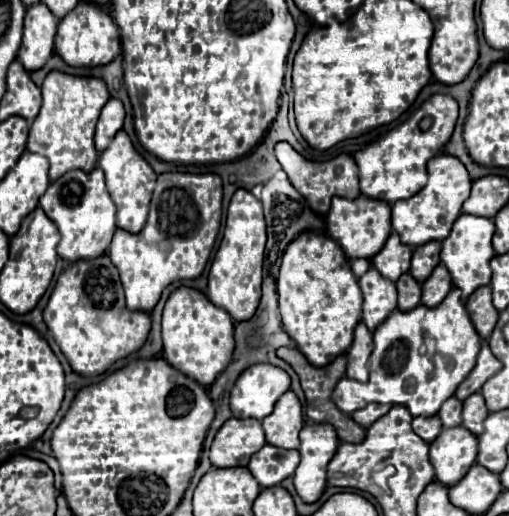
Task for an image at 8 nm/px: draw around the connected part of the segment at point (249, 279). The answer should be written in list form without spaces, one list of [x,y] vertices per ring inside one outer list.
[[[238,189],[230,201],[224,237],[214,255],[208,275],[208,299],[224,307],[234,321],[248,321],[260,303],[262,267],[264,267],[264,245],[266,245],[266,223],[262,215],[262,203],[246,189]]]

